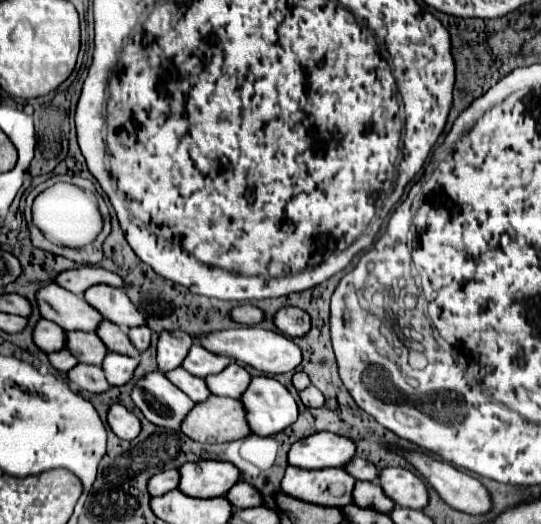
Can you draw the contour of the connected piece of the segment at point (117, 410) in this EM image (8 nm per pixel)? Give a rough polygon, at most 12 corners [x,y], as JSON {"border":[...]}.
{"border":[[120,403],[110,407],[108,425],[120,439],[142,431],[140,419]]}

